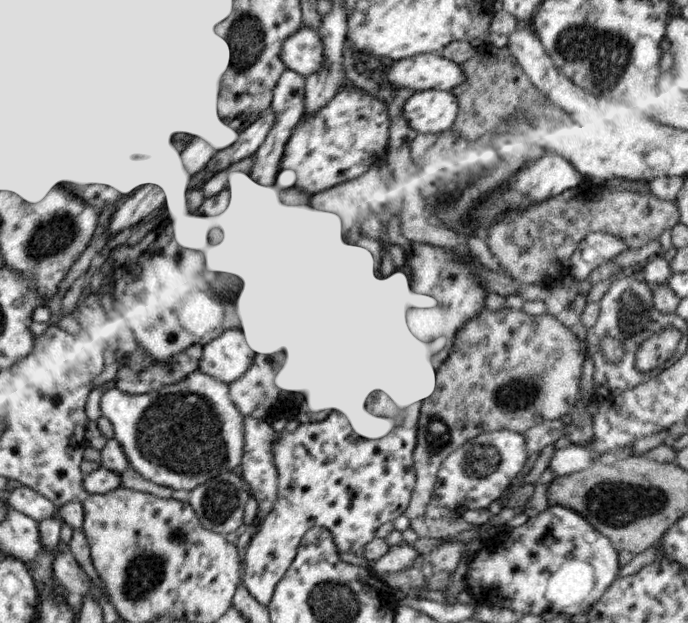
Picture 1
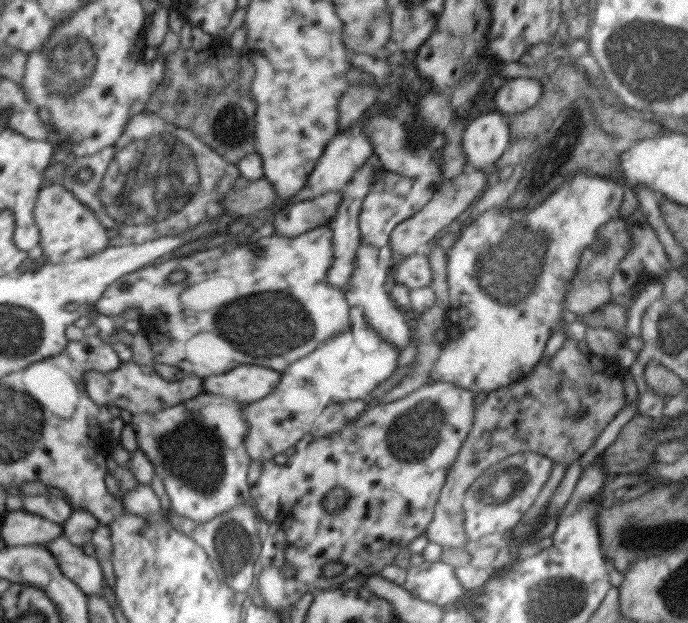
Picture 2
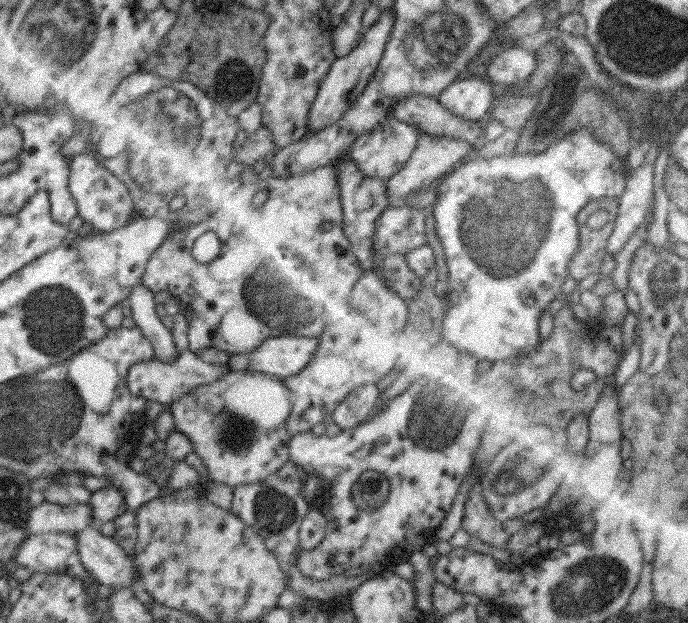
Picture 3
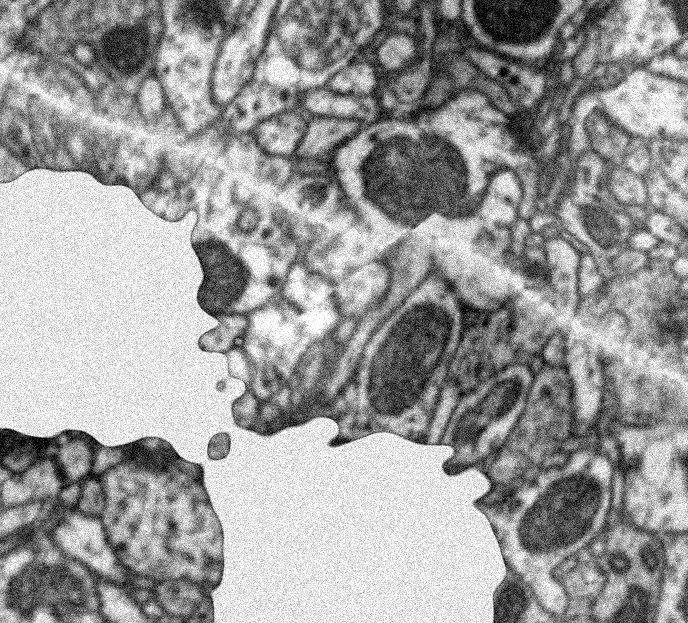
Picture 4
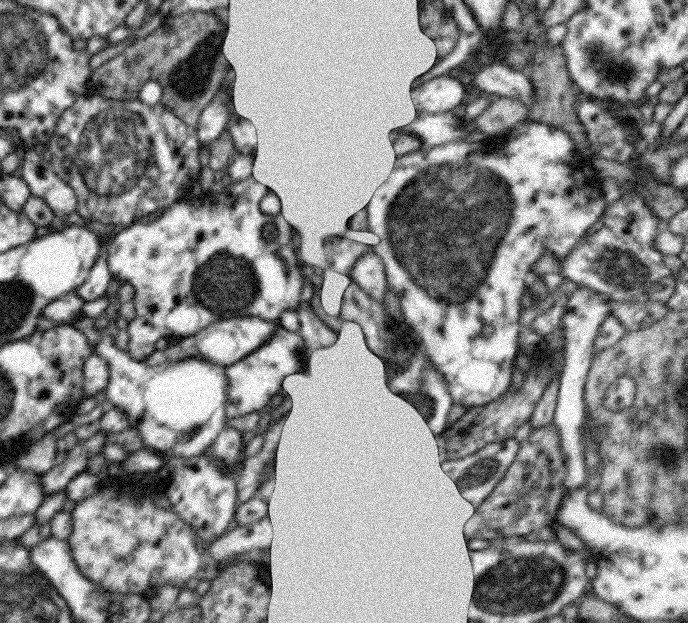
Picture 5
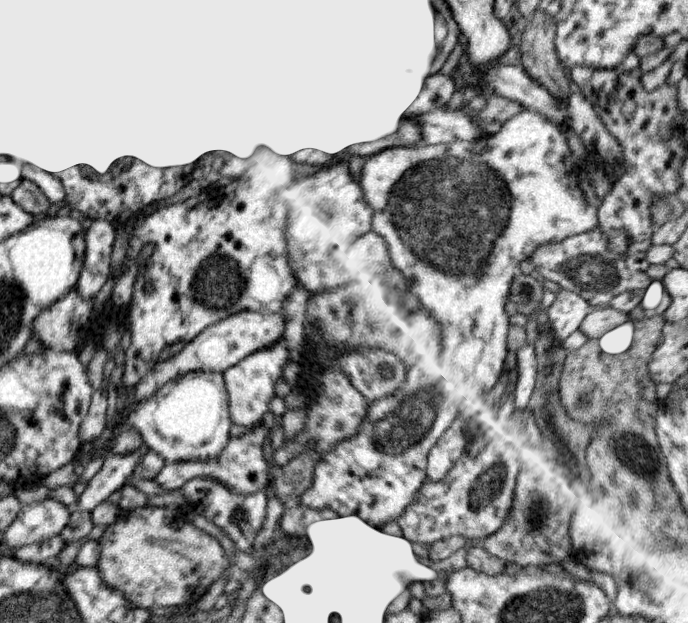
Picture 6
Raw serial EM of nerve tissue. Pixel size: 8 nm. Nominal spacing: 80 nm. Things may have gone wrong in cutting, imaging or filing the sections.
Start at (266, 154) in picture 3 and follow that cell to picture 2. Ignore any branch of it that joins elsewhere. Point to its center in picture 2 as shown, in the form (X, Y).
(245, 203)

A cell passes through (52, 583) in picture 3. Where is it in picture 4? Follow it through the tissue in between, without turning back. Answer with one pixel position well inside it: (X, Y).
(34, 592)

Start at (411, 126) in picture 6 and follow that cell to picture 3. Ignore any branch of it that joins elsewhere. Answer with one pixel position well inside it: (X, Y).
(434, 157)

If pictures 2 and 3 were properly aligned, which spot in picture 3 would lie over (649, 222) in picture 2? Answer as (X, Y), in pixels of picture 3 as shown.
(648, 193)

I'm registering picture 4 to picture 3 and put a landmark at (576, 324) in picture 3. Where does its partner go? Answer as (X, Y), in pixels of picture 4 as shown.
(529, 265)

